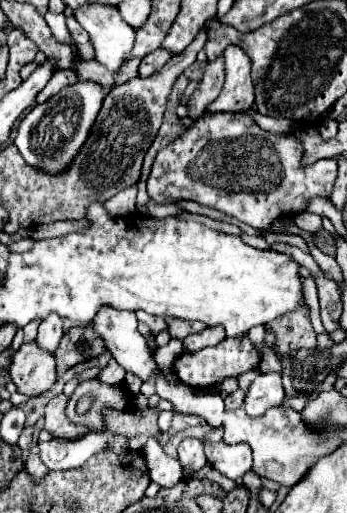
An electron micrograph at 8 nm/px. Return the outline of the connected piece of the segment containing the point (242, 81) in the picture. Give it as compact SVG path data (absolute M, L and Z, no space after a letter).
M227 46L225 50L225 86L215 102L211 102L211 112L243 112L253 106L255 86L251 80L251 58L239 46Z

